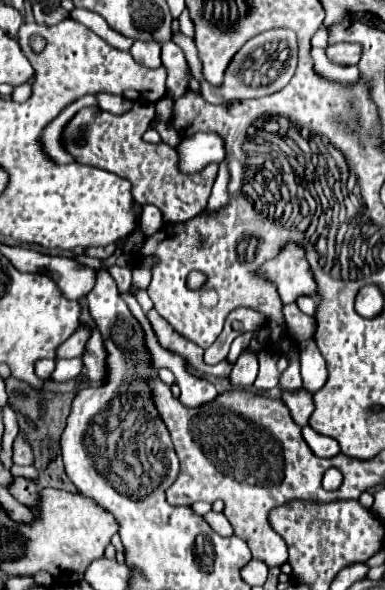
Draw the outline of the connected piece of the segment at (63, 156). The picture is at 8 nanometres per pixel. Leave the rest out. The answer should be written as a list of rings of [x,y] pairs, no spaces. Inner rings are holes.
[[[85,96],[85,98],[79,98],[77,102],[71,102],[65,110],[61,110],[61,114],[57,114],[57,118],[45,126],[45,134],[41,134],[41,146],[43,146],[44,152],[57,164],[69,164],[74,161],[73,156],[69,154],[61,141],[61,130],[63,126],[75,116],[77,110],[85,108],[85,106],[95,106],[97,100],[95,96]]]

